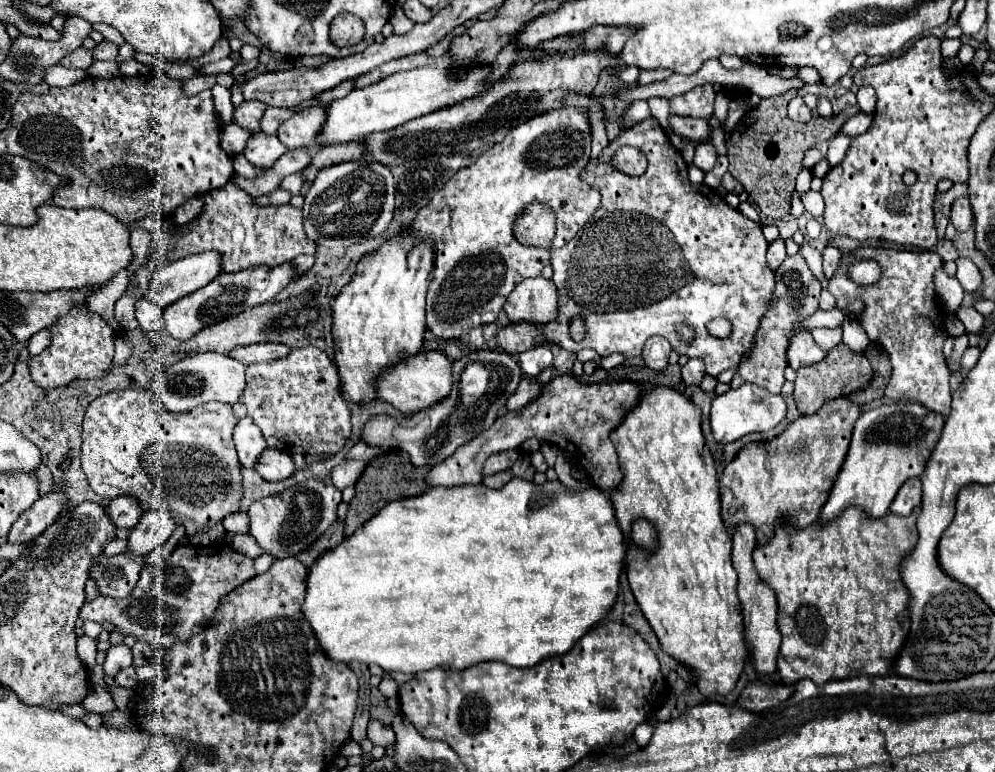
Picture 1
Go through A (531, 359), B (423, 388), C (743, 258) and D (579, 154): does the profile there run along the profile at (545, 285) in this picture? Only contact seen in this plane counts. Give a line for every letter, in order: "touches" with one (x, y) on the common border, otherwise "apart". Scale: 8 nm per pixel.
A: apart
B: apart
C: touches (549, 321)
D: touches (516, 286)

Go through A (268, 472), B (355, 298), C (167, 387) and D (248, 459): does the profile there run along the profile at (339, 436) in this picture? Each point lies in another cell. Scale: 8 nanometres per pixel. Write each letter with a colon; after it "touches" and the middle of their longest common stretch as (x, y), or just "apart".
A: touches (279, 450)
B: touches (339, 381)
C: touches (246, 383)
D: touches (259, 428)

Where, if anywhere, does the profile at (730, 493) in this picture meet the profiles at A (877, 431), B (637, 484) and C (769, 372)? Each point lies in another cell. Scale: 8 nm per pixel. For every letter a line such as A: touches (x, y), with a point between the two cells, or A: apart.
A: touches (842, 465)
B: touches (720, 505)
C: apart

